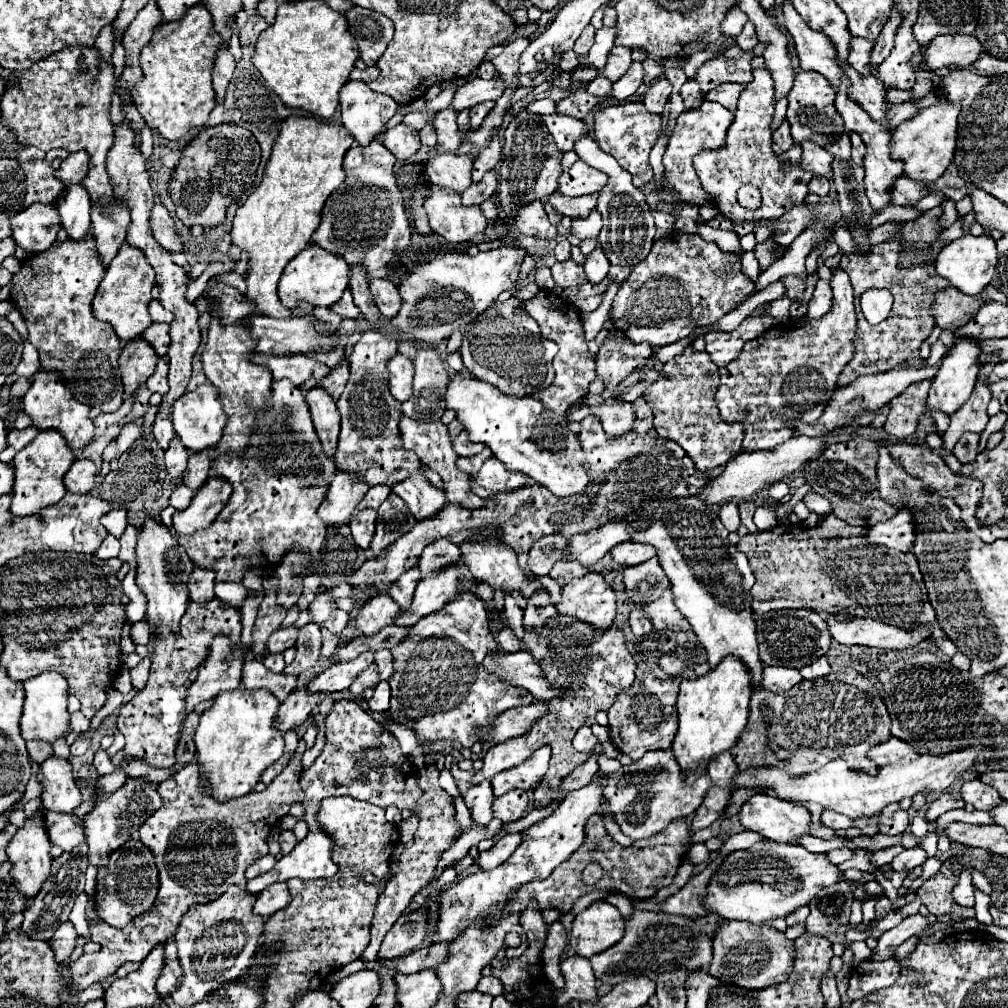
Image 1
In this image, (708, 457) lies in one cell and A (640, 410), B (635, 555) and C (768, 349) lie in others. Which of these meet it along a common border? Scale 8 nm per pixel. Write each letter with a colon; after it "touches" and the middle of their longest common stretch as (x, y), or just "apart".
A: touches (646, 402)
B: apart
C: touches (720, 414)

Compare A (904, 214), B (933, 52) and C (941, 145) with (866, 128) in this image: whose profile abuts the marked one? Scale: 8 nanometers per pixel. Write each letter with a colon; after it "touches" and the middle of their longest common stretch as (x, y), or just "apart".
A: touches (882, 208)
B: apart
C: touches (891, 157)

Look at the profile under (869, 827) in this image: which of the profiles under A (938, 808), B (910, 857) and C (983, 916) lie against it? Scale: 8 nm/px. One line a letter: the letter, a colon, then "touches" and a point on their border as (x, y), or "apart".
A: apart
B: apart
C: apart

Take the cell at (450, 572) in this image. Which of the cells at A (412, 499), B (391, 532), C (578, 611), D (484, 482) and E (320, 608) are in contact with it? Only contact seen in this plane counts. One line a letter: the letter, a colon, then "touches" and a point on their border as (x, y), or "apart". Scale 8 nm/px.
A: apart
B: apart
C: apart
D: apart
E: apart

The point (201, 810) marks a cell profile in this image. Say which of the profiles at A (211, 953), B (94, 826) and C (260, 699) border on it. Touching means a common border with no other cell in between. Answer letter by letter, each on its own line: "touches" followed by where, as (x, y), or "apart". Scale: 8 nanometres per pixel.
A: touches (207, 903)
B: touches (156, 810)
C: touches (212, 796)

